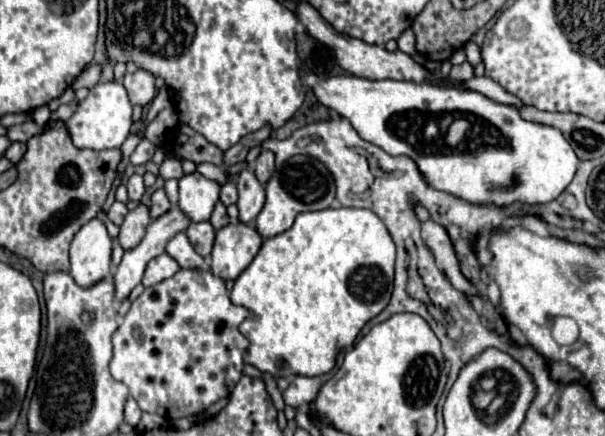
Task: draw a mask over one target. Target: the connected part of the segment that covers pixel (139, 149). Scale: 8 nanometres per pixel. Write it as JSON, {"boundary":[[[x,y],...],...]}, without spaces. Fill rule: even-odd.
{"boundary":[[[142,138],[142,140],[140,140],[140,144],[136,146],[134,154],[130,156],[130,162],[132,162],[132,164],[146,164],[146,162],[150,162],[150,160],[152,160],[154,150],[156,150],[156,146],[154,146],[150,140]]]}

